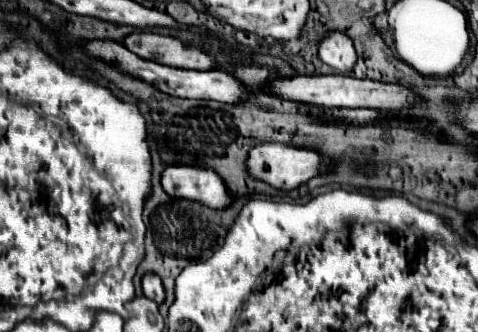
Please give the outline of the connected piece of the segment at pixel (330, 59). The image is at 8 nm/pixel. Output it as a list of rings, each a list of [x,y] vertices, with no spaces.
[[[327,32],[327,36],[317,46],[319,58],[339,72],[349,72],[357,60],[353,52],[353,42],[343,32]]]

